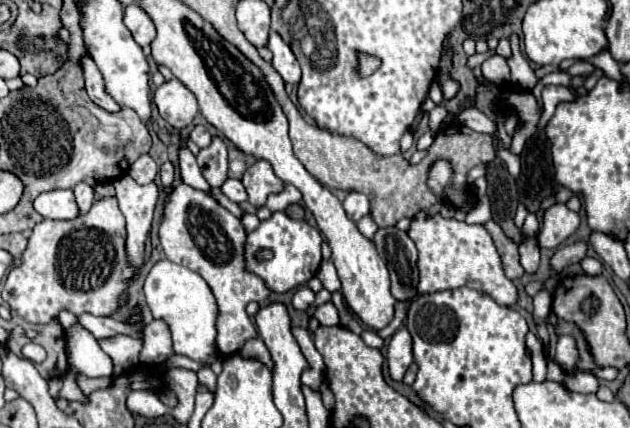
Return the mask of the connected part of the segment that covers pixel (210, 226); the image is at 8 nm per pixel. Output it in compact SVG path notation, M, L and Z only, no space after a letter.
M185 182L175 186L173 196L165 208L165 222L159 228L159 240L165 256L193 272L197 272L211 288L217 300L217 348L223 356L239 352L245 340L255 338L255 324L249 320L245 306L251 300L261 300L269 296L269 288L259 276L245 272L243 262L243 242L245 230L237 216L225 210L207 192L197 190Z

